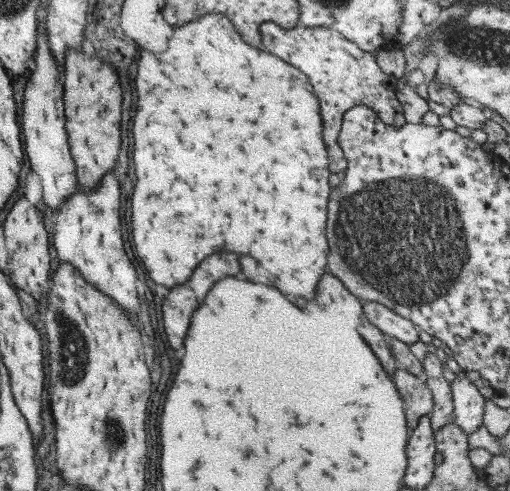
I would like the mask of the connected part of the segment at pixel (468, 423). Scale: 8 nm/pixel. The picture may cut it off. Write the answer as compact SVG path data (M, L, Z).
M465 371L456 374L452 382L455 423L469 436L483 424L483 406L486 398L468 380Z

